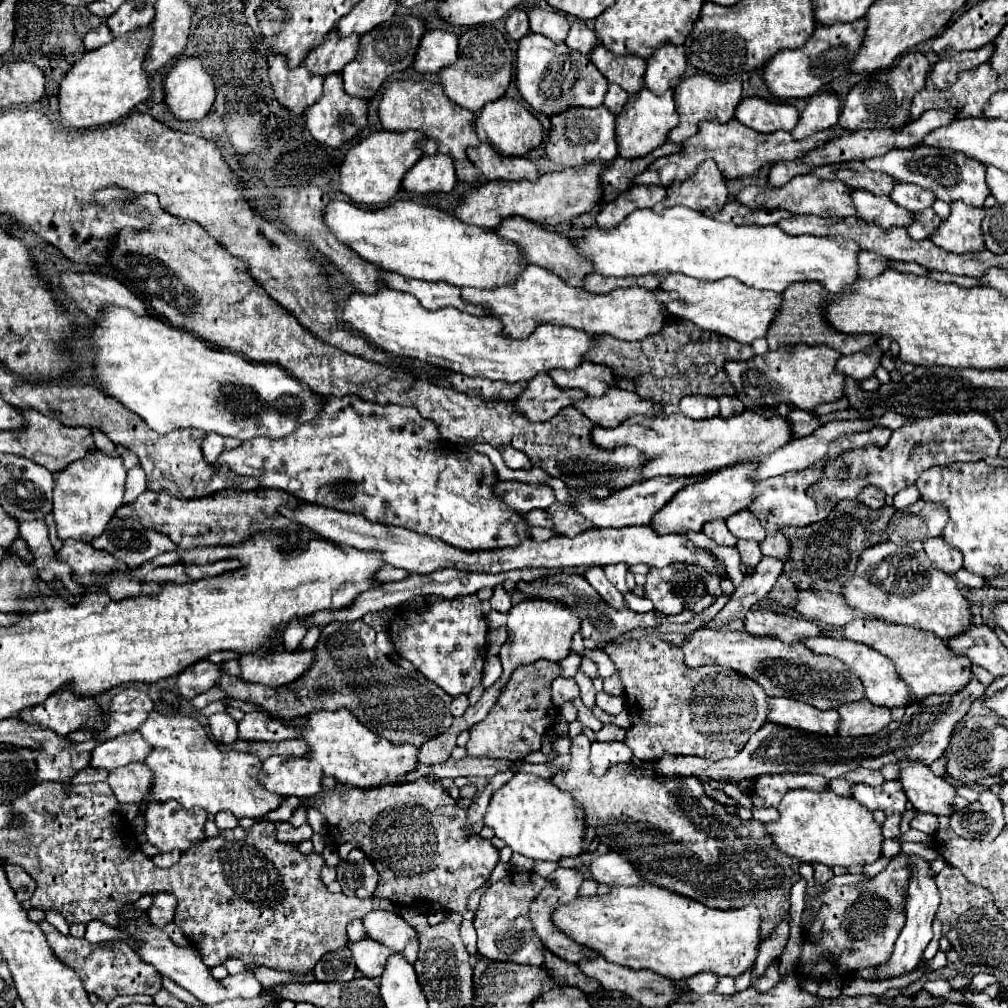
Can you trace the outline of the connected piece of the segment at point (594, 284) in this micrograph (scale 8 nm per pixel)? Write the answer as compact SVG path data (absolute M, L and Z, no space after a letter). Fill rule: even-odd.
M592 272L590 276L586 276L584 280L584 288L596 294L608 294L616 288L622 286L638 286L638 278L630 276L630 278L610 278L610 276L598 276L598 272Z

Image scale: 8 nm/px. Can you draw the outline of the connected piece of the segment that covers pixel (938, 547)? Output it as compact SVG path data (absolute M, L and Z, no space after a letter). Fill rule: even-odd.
M930 538L924 542L924 552L932 562L940 566L946 574L954 576L962 568L962 554L952 544L946 544L942 538Z

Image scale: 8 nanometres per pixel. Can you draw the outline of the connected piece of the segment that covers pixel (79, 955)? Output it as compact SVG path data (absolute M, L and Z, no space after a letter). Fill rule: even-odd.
M46 920L40 924L40 930L44 932L54 956L58 956L58 960L64 960L66 966L74 968L78 972L78 976L82 978L86 992L94 992L104 1004L108 1004L116 996L124 996L124 994L154 996L162 988L162 974L158 974L154 966L142 962L140 956L136 956L128 944L124 944L124 952L116 950L116 944L104 944L104 946L90 944L84 938L74 938L74 936L66 936L66 934L58 932Z

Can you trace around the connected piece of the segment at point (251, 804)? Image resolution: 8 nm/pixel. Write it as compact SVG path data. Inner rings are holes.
M152 710L148 720L140 726L144 740L148 740L154 750L148 754L146 764L154 772L154 786L150 802L176 800L186 810L204 808L210 814L230 810L236 818L262 818L282 804L282 796L266 792L258 782L258 772L262 762L252 754L242 752L220 752L216 742L208 736L206 728L190 716L182 714L162 714Z

